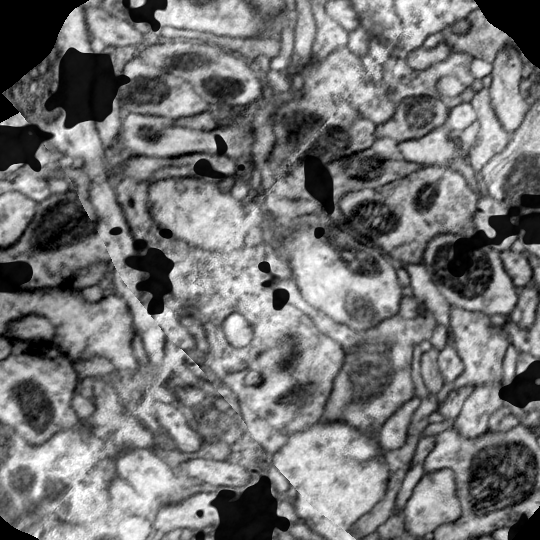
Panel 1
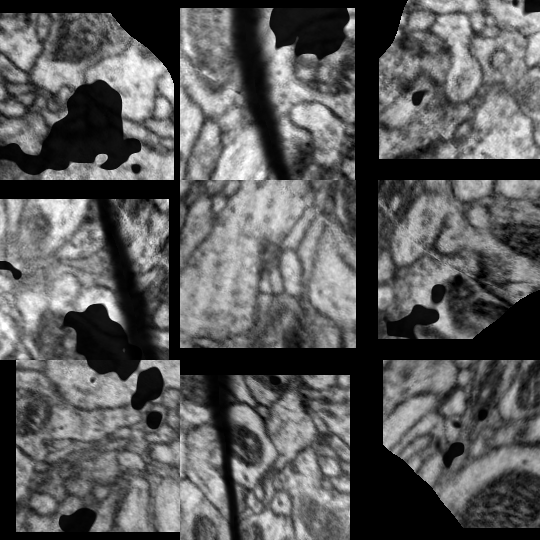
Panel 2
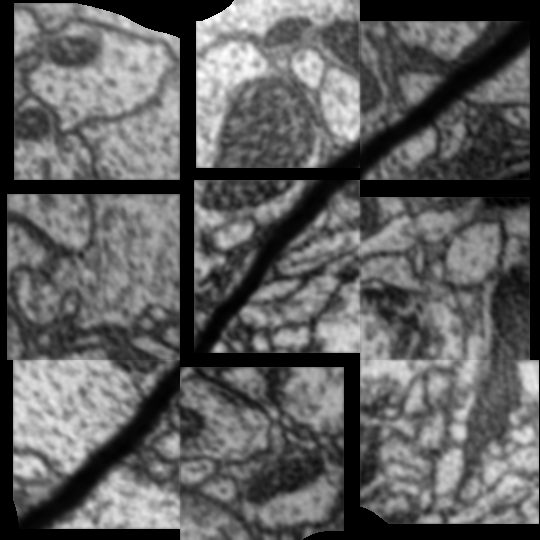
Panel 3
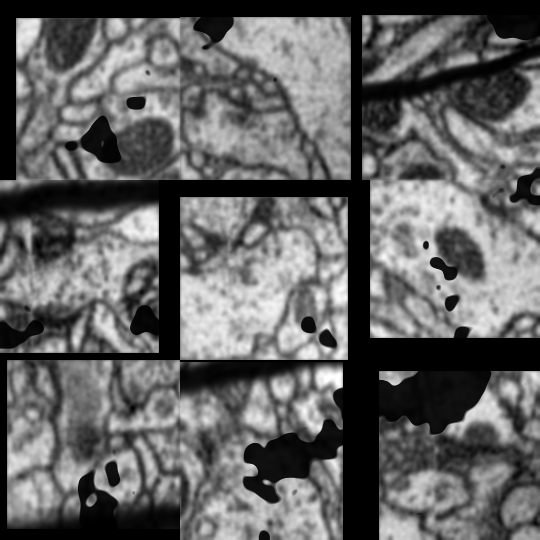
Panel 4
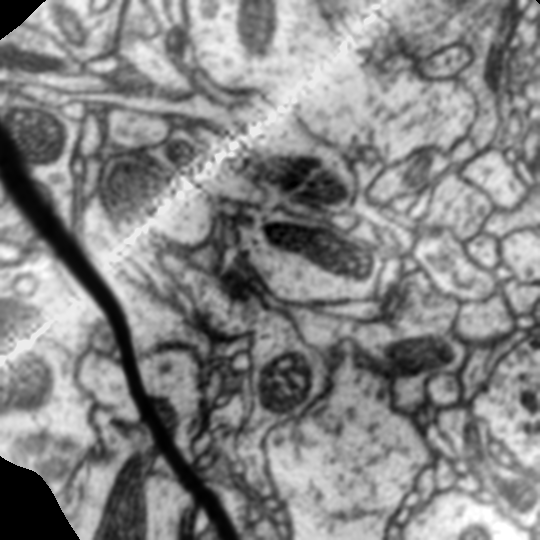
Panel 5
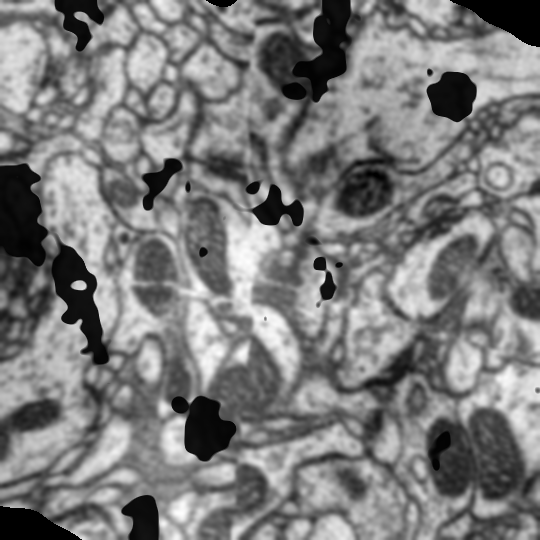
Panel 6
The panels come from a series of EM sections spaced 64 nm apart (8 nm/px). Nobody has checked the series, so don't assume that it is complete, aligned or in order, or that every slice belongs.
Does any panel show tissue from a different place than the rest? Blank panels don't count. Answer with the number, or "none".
3

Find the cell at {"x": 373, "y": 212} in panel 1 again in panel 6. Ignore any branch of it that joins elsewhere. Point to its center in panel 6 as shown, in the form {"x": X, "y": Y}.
{"x": 120, "y": 142}

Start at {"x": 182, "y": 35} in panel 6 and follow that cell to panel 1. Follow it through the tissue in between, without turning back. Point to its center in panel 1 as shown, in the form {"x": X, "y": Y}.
{"x": 517, "y": 267}

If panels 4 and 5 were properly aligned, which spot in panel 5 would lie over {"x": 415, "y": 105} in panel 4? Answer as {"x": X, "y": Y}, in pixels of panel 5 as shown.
{"x": 72, "y": 161}

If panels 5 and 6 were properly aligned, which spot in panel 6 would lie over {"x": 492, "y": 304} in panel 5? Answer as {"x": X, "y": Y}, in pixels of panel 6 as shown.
{"x": 200, "y": 68}

